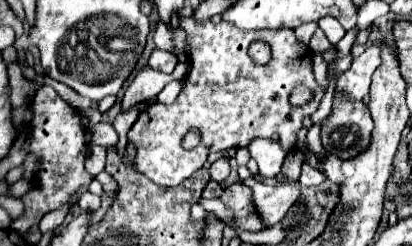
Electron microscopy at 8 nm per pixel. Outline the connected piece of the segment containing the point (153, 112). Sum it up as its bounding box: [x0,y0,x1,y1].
[127,16,325,188]

